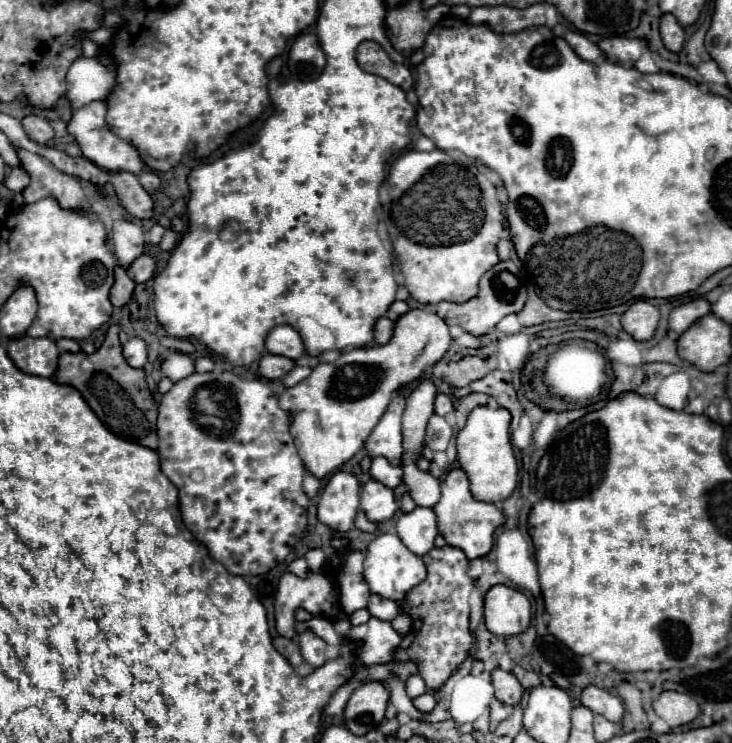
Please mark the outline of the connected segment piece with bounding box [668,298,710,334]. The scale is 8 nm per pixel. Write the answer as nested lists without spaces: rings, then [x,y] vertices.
[[[698,298],[698,300],[692,300],[692,302],[686,302],[682,306],[676,306],[672,312],[670,312],[670,318],[668,318],[668,328],[674,330],[676,334],[682,334],[686,332],[698,318],[710,314],[710,304],[704,300],[704,298]]]

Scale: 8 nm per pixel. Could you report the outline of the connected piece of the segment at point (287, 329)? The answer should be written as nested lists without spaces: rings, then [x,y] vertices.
[[[276,326],[274,330],[270,330],[266,338],[266,350],[270,354],[280,354],[290,360],[298,360],[306,352],[298,330],[294,330],[292,326]]]

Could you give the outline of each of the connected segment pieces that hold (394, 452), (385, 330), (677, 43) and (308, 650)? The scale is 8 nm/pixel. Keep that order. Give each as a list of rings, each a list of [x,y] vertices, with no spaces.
[[[394,396],[390,400],[384,416],[380,418],[380,422],[376,424],[376,428],[368,436],[368,440],[366,440],[366,452],[372,458],[384,456],[392,464],[400,464],[400,456],[402,456],[400,418],[402,418],[402,412],[404,412],[404,404],[406,404],[406,400],[402,396]]]
[[[378,318],[378,322],[374,324],[374,342],[376,344],[386,344],[392,336],[392,328],[394,328],[394,322],[388,320],[388,318]]]
[[[662,14],[660,36],[662,36],[664,46],[670,52],[680,52],[680,48],[684,44],[684,28],[678,24],[678,20],[672,14]]]
[[[312,632],[300,634],[300,650],[302,650],[304,662],[310,664],[312,668],[318,668],[326,662],[326,642],[314,636]]]

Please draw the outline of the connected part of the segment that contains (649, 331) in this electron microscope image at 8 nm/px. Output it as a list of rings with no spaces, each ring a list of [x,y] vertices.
[[[638,300],[622,314],[620,320],[622,320],[622,328],[634,340],[650,340],[654,336],[658,318],[660,312],[656,306],[652,306],[648,300]]]

